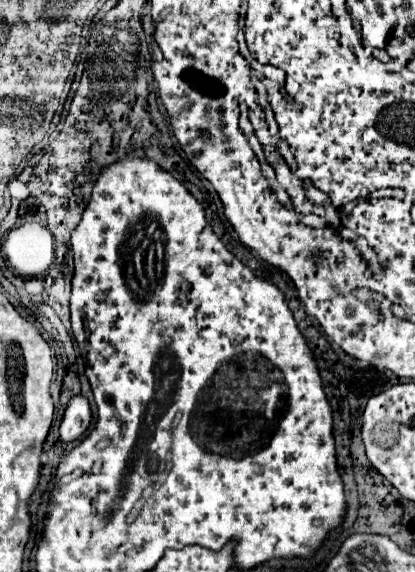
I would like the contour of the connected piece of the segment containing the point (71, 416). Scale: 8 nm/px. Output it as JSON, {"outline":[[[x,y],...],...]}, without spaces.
{"outline":[[[72,396],[66,404],[62,422],[60,422],[60,438],[64,442],[72,442],[76,438],[80,438],[88,426],[90,426],[92,414],[90,414],[90,406],[88,400],[84,396]]]}

